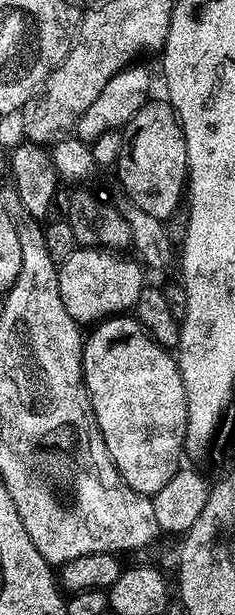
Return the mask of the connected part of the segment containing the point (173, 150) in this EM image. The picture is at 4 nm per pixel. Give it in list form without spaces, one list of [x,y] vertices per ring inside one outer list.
[[[162,99],[154,100],[143,104],[122,129],[123,145],[117,171],[125,195],[141,206],[145,214],[153,214],[153,218],[166,222],[185,196],[187,143],[175,109]]]

